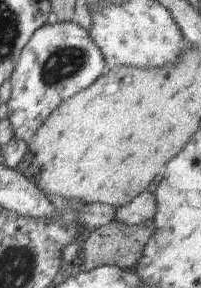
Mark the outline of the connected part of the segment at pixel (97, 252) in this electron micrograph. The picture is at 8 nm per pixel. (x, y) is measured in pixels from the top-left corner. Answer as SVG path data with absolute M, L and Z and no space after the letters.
M112 221L109 225L92 230L80 240L81 250L77 264L80 271L88 272L99 266L110 265L124 270L133 270L142 255L144 245L150 241L156 230L153 221L144 221L141 225L130 226L120 221Z

